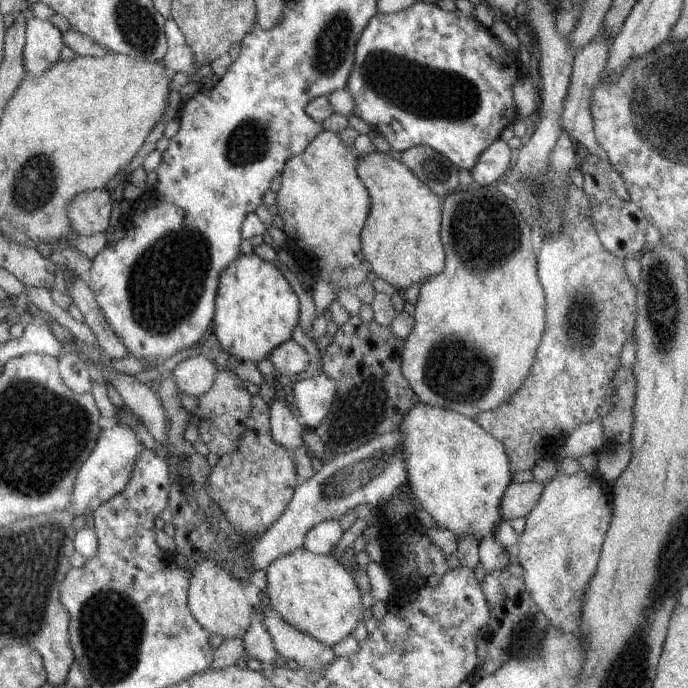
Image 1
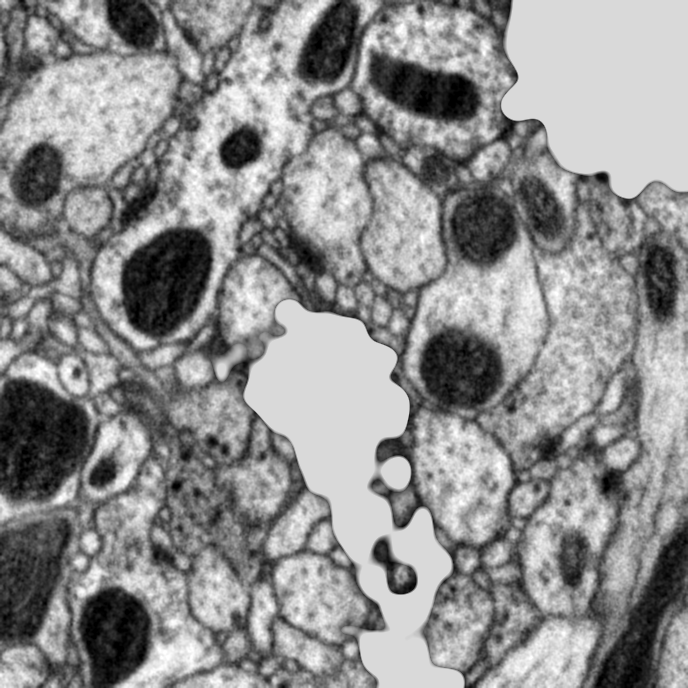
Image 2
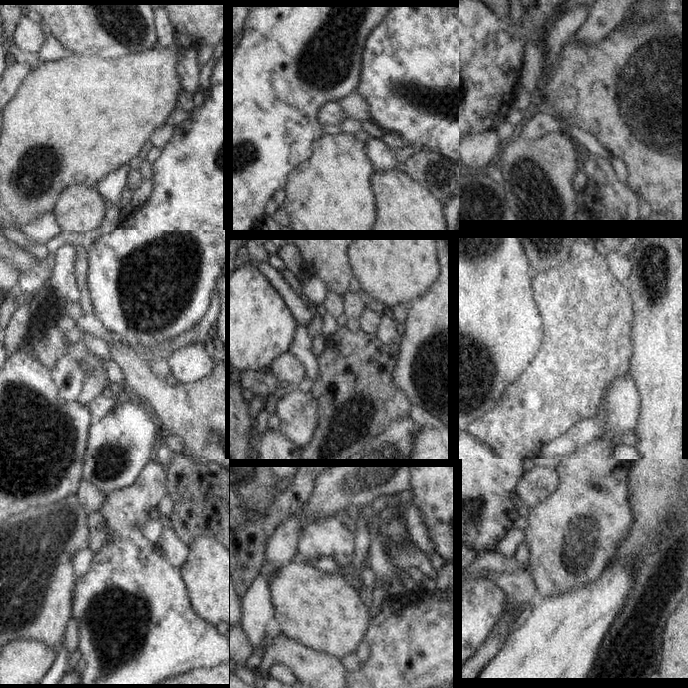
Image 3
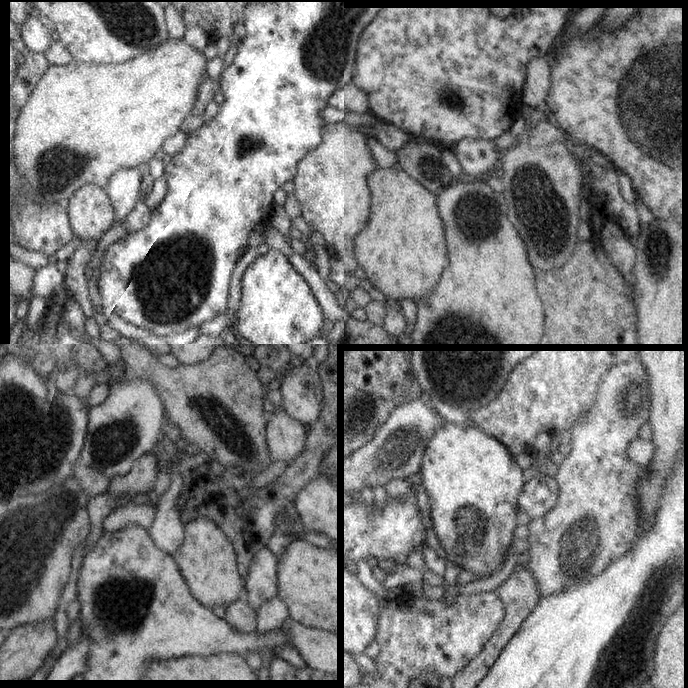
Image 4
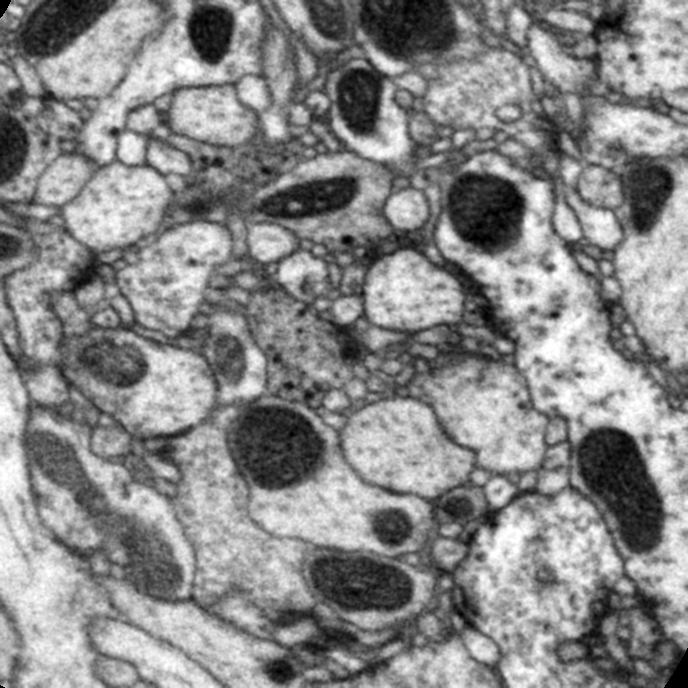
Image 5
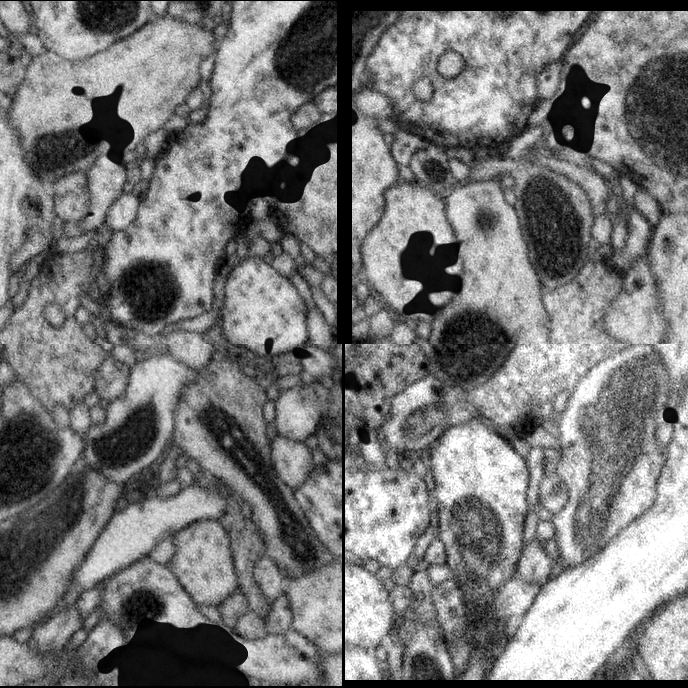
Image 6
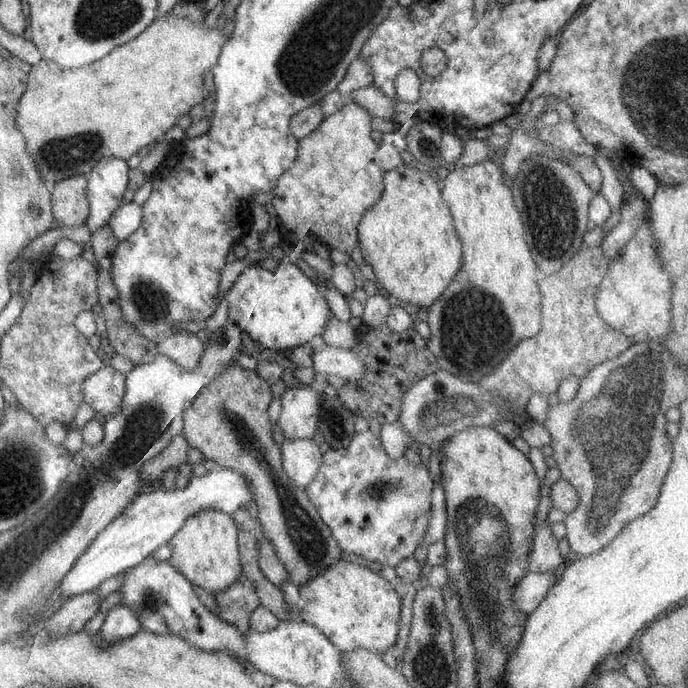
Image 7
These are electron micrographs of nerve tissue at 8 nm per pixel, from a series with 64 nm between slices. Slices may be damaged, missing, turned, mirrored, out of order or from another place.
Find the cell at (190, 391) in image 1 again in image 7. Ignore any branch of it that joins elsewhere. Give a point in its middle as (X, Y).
(186, 350)

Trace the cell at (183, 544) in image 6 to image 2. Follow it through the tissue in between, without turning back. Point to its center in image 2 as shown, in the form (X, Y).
(217, 597)

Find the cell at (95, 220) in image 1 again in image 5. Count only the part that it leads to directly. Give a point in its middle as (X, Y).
(601, 188)

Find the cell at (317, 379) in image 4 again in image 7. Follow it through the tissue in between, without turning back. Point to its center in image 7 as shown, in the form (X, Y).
(300, 416)

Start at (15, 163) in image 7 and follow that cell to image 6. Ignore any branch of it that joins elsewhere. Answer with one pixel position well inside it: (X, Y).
(15, 199)

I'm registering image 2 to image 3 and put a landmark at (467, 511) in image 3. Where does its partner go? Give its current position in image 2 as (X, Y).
(464, 522)

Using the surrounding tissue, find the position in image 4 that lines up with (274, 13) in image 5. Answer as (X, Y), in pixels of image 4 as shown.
(86, 551)

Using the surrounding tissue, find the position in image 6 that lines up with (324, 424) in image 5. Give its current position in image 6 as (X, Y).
(432, 332)

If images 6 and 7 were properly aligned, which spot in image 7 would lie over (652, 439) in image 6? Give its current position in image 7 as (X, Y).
(656, 440)

